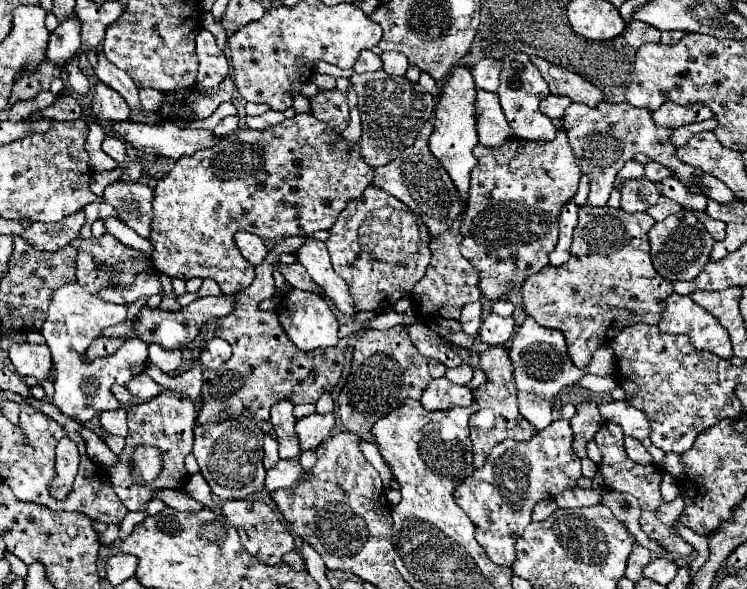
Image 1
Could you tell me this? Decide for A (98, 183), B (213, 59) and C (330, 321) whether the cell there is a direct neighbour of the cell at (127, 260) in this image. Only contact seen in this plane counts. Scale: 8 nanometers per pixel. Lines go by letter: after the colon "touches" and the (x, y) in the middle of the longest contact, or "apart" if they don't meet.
A: apart
B: apart
C: apart

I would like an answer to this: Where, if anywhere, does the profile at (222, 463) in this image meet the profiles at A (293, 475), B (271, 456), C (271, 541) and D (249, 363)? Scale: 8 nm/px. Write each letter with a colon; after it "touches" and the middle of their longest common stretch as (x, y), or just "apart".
A: touches (264, 478)
B: touches (263, 452)
C: touches (236, 499)
D: touches (248, 415)

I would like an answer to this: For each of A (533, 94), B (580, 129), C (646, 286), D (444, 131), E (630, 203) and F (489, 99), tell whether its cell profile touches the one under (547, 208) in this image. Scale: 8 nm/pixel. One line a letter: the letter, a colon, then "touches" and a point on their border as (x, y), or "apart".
A: touches (539, 139)
B: touches (570, 147)
C: touches (532, 275)
D: touches (471, 169)
E: apart
F: touches (494, 146)

